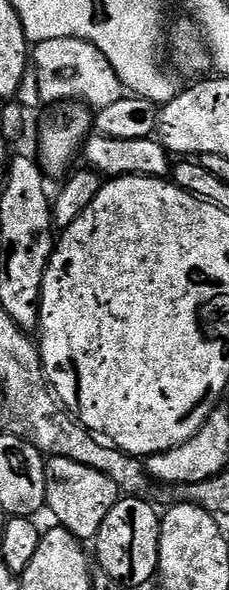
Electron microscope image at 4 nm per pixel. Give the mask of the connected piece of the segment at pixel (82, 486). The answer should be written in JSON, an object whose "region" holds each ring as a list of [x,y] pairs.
{"region":[[[53,457],[46,466],[46,508],[55,516],[57,523],[68,529],[80,542],[93,541],[98,535],[104,518],[112,510],[112,506],[120,499],[120,490],[112,478],[100,474],[100,470],[92,470],[92,466],[84,466],[80,462],[72,462],[72,458]]]}

